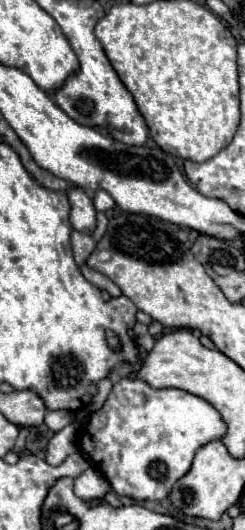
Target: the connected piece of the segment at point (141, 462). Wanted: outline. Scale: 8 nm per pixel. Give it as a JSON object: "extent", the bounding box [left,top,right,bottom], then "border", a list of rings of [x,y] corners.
{"extent":[80,380,226,500],"border":[[[118,380],[100,412],[94,412],[90,426],[80,438],[80,450],[90,456],[94,468],[98,468],[112,490],[118,496],[128,496],[132,500],[162,500],[170,494],[176,480],[180,480],[194,460],[194,452],[208,442],[222,440],[226,434],[226,422],[218,414],[218,410],[204,398],[194,396],[186,390],[178,388],[152,388],[144,380]]]}

